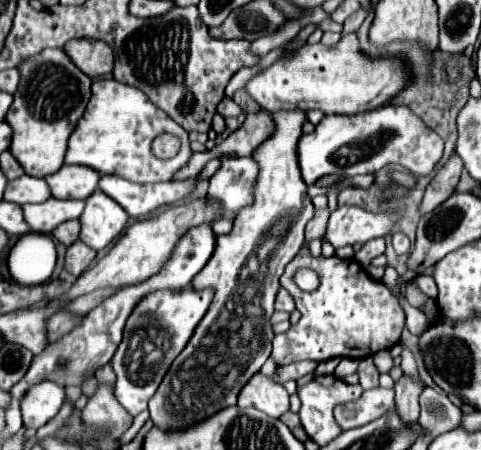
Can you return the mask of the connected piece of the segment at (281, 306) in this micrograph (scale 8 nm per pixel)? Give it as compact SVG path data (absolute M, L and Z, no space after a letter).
M281 287L279 293L277 293L275 309L277 309L277 311L289 311L289 313L295 309L295 301L293 301L293 297L291 297L283 287Z

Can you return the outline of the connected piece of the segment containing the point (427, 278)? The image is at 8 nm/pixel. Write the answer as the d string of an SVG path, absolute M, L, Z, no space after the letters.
M417 275L413 281L415 281L415 285L417 285L427 297L437 299L437 285L435 285L435 281L433 281L431 275Z

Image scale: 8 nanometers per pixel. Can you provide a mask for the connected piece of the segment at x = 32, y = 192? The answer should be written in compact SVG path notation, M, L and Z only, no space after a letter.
M23 175L15 181L9 181L3 199L17 205L27 205L27 203L43 203L49 197L51 197L51 189L45 183L45 179Z

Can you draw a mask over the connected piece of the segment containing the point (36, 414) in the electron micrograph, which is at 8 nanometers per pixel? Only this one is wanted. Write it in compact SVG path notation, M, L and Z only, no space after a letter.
M43 381L27 391L23 397L23 425L29 429L39 429L51 421L65 401L65 387L55 381Z

